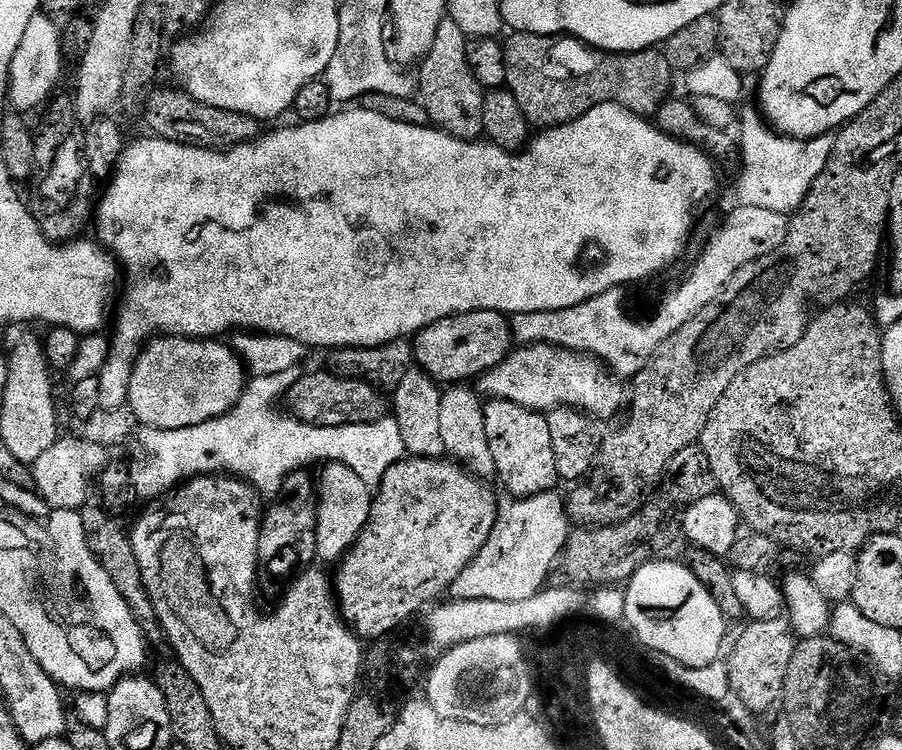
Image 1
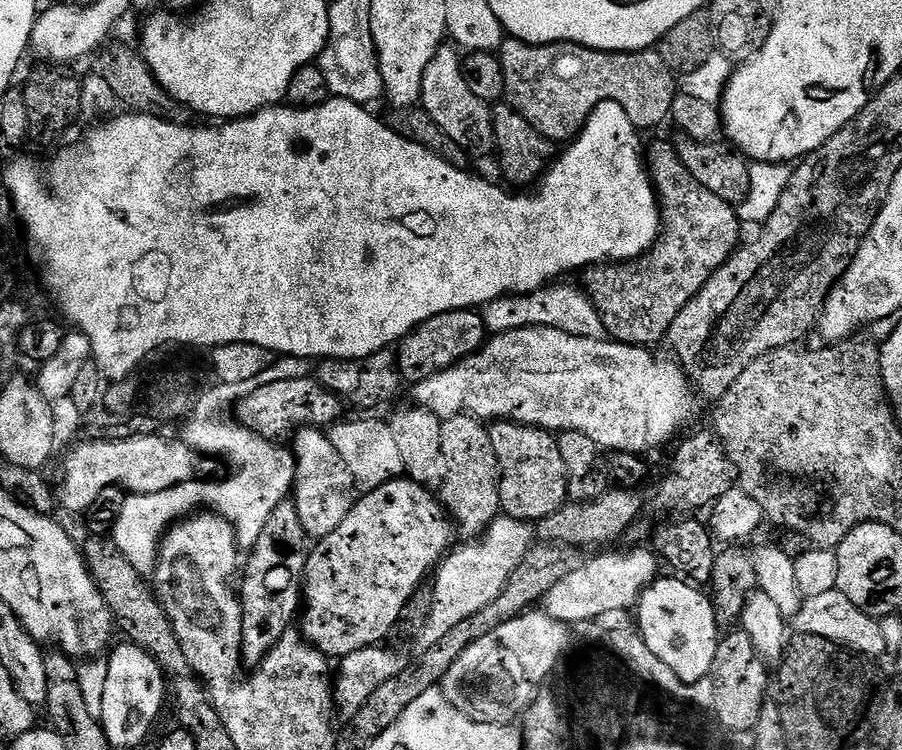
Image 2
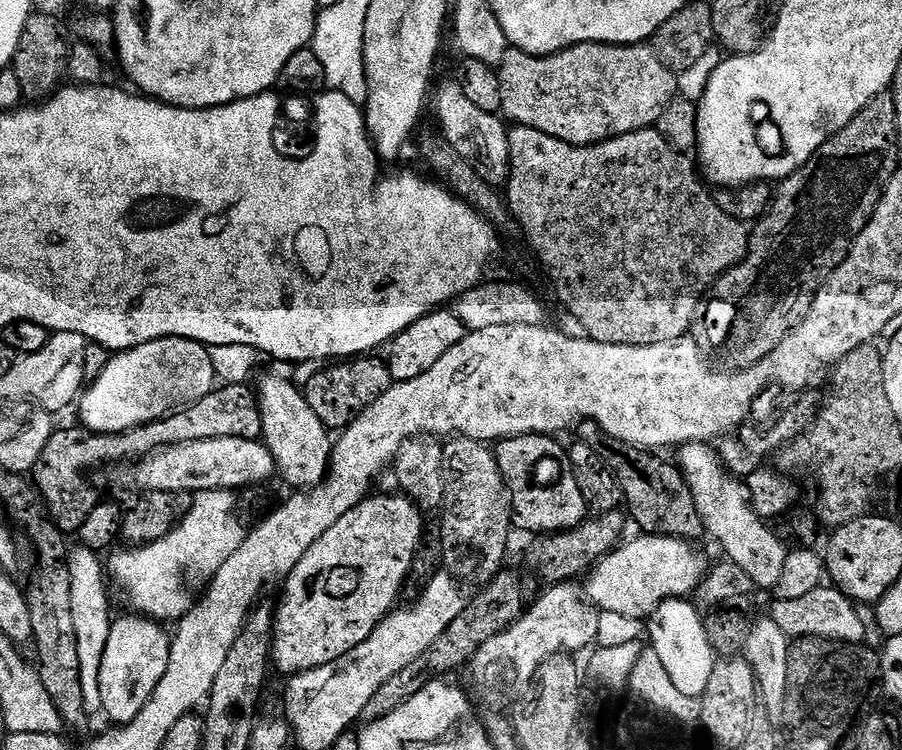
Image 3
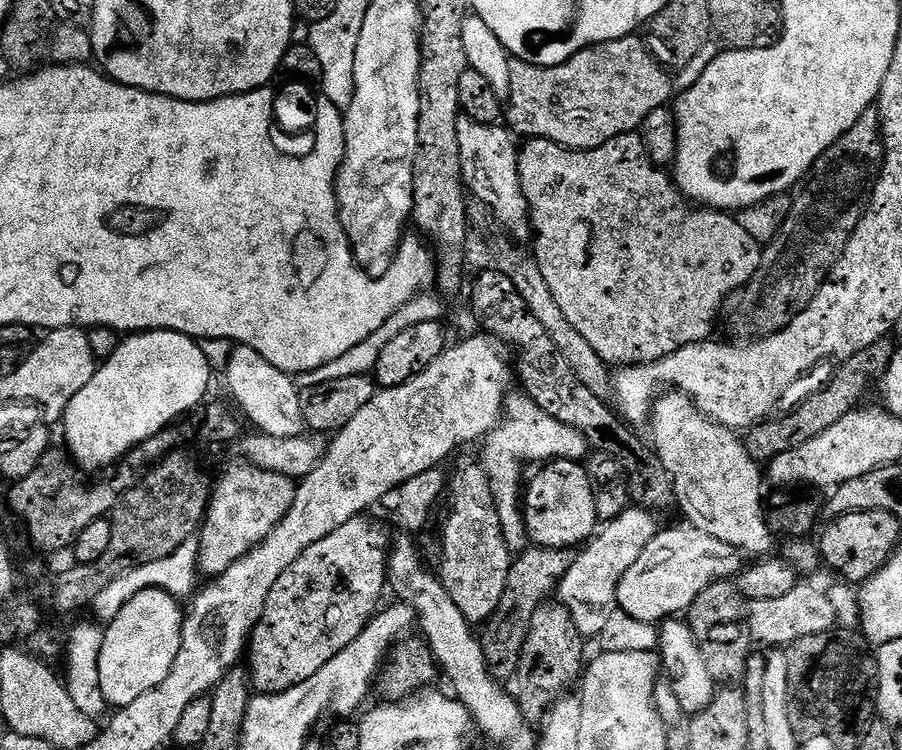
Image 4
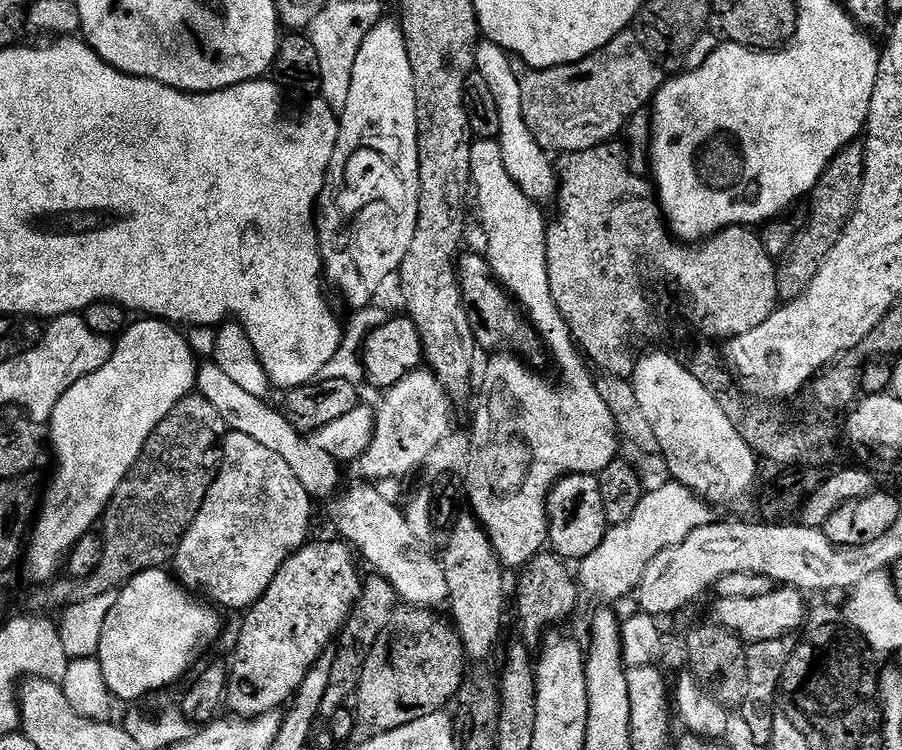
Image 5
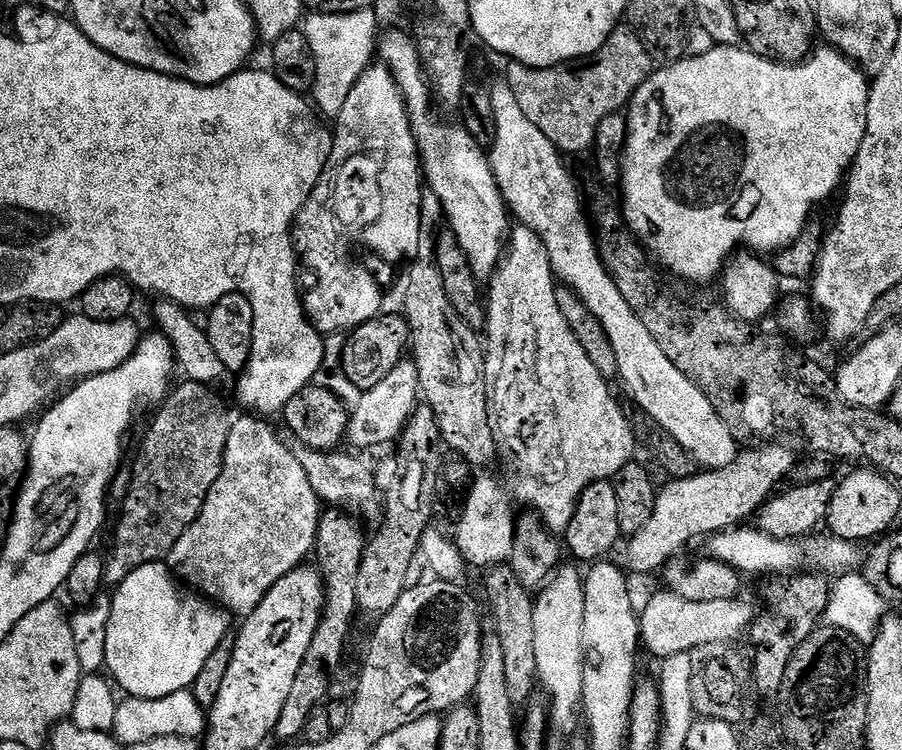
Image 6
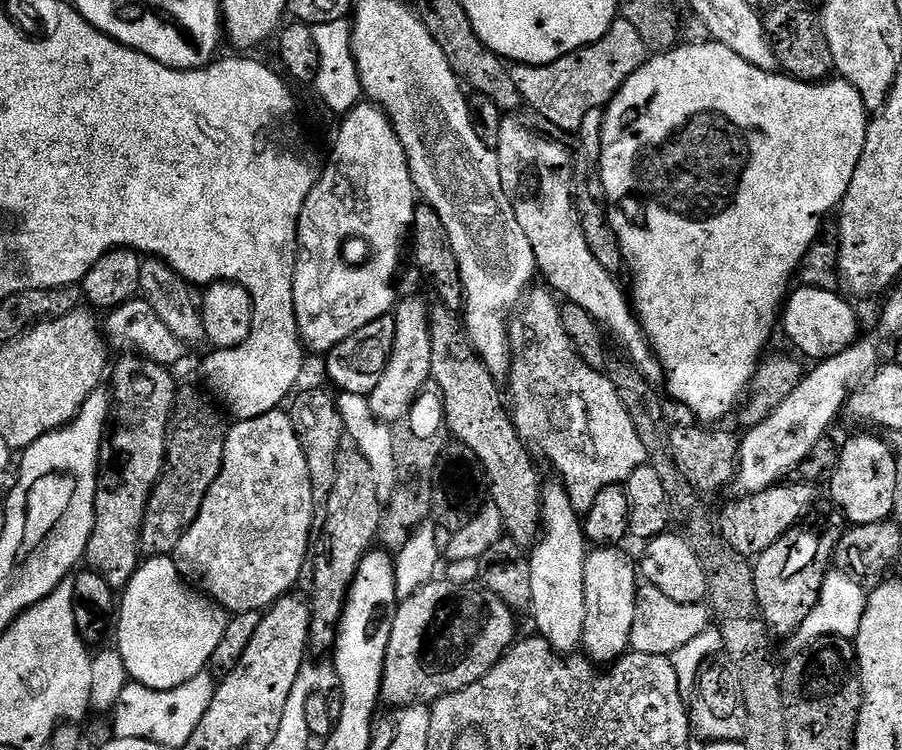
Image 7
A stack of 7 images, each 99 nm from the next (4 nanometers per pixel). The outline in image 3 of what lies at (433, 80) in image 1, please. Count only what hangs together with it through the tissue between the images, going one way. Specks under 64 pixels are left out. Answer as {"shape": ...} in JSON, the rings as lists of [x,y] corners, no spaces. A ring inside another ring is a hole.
{"shape":[[[450,78],[440,88],[440,97],[436,100],[436,120],[440,123],[439,135],[444,138],[473,167],[473,170],[493,186],[500,186],[508,178],[508,128],[497,113],[483,113],[462,94],[462,88],[455,79]]]}

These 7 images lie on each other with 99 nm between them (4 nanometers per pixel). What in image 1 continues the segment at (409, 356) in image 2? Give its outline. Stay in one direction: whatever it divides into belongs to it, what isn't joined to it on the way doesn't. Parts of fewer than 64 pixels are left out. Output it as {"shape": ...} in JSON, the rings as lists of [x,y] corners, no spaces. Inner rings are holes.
{"shape":[[[490,310],[463,312],[442,318],[416,333],[414,343],[415,367],[444,386],[460,386],[475,381],[502,363],[514,348],[509,317]]]}

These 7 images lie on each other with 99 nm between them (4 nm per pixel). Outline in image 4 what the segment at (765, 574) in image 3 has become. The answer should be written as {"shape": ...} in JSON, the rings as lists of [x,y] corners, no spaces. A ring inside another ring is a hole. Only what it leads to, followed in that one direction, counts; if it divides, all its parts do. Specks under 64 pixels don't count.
{"shape":[[[679,390],[665,391],[653,404],[651,428],[656,453],[674,482],[676,504],[688,515],[685,516],[687,523],[734,546],[741,554],[749,552],[752,558],[767,557],[771,553],[768,551],[772,548],[774,537],[768,528],[766,515],[766,480],[762,475],[761,465],[747,452],[745,441],[733,429],[717,424],[709,416],[705,416],[696,407],[691,396]]]}

